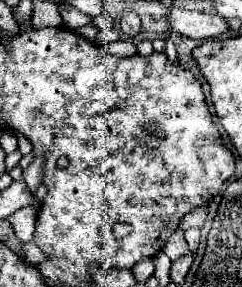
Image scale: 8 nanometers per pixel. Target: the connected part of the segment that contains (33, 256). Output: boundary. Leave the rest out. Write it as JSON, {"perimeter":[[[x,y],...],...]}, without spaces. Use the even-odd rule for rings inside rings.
{"perimeter":[[[25,243],[23,245],[23,251],[25,251],[25,263],[31,266],[38,266],[45,260],[44,254],[39,251],[39,247],[35,247],[35,243]]]}

